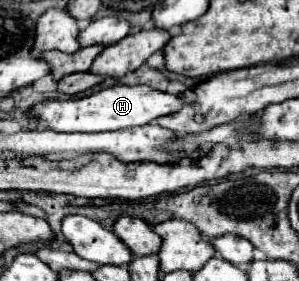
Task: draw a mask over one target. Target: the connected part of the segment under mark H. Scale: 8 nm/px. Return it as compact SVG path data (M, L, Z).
M111 86L99 92L93 92L89 96L77 98L77 100L49 100L33 108L33 114L39 120L45 120L51 130L57 132L111 132L121 128L133 128L133 126L145 126L153 120L175 114L183 106L191 106L193 102L187 100L181 94L169 94L161 92L149 86Z

